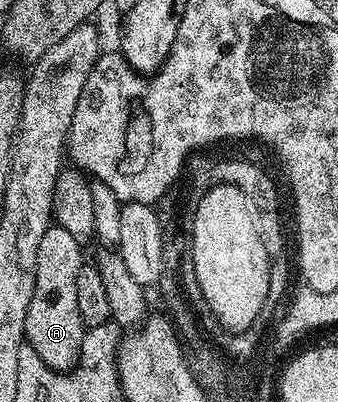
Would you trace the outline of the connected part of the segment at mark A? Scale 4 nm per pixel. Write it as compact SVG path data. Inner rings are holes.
M56 224L44 231L36 251L36 287L28 303L24 341L36 355L40 355L40 359L44 359L44 363L48 363L48 367L59 371L69 371L78 364L82 340L88 332L76 308L76 275L84 263L82 253L83 246L72 239L69 231Z

